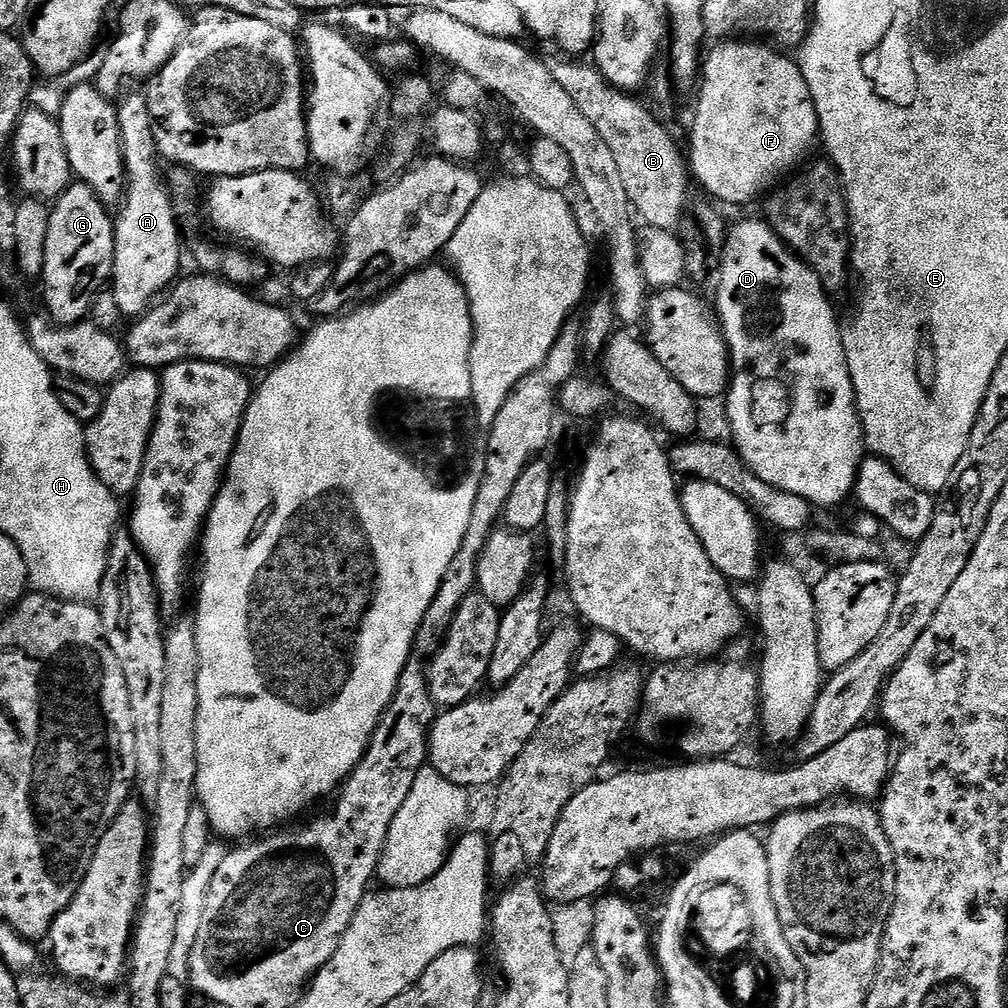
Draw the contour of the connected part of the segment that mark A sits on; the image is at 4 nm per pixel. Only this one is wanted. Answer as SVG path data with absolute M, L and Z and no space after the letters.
M144 94L127 96L119 101L116 109L121 149L124 151L126 187L122 199L124 209L114 216L114 266L110 291L118 301L121 317L135 318L142 315L161 293L171 288L182 271L180 228L176 225L178 213L165 177L162 172L160 176L160 168L156 165L158 153L148 97Z

